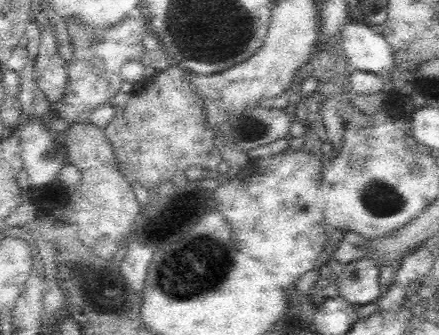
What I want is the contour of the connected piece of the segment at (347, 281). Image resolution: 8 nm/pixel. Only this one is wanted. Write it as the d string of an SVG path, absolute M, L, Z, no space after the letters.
M365 256L345 264L340 276L334 280L339 296L350 305L375 303L382 293L378 266L380 264L375 260Z

